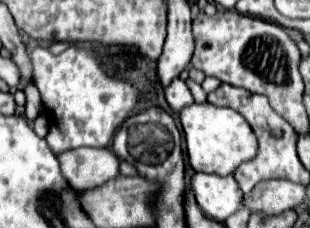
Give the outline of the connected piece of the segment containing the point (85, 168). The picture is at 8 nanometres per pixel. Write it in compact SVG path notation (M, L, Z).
M76 148L58 154L58 160L64 178L80 192L120 176L120 160L108 148Z

